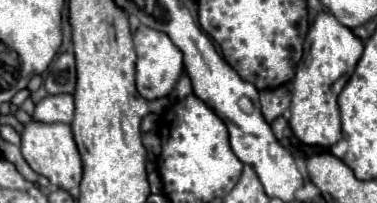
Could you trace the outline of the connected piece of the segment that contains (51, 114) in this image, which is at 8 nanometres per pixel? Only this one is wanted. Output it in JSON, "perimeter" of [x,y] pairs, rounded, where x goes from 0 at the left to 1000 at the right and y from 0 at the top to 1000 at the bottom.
{"perimeter":[[[127,468],[117,478],[85,567],[101,606],[191,606],[196,478],[191,468]]]}

